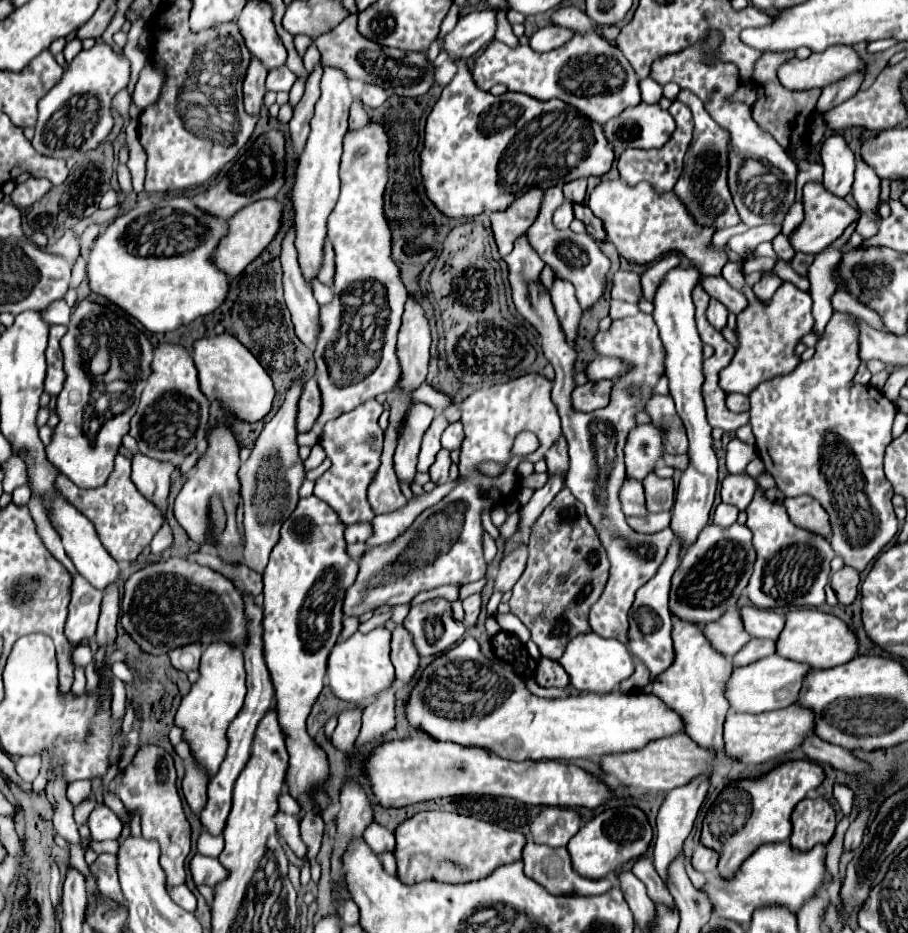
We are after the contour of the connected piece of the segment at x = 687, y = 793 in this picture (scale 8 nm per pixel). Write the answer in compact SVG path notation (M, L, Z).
M699 778L699 782L691 782L691 786L681 786L679 790L671 790L671 794L667 794L663 806L659 808L653 860L655 860L655 868L657 868L659 876L663 878L665 886L669 884L669 866L675 858L679 858L683 854L683 842L693 830L693 824L697 820L697 812L699 812L703 800L705 800L707 788L709 788L709 782L703 782L703 778Z

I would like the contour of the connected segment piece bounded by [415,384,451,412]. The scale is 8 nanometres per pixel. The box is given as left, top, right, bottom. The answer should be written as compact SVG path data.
M423 384L423 386L415 392L415 398L417 398L417 402L423 402L423 404L435 408L437 412L441 412L441 410L445 410L445 408L451 406L451 400L449 400L443 392L437 392L435 388L431 388L431 386L427 386L427 384Z

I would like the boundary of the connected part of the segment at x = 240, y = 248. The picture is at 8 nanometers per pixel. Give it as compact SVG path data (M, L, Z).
M259 200L251 206L245 206L239 214L235 214L235 218L229 220L227 238L223 238L223 244L217 246L213 262L227 274L239 276L255 258L259 258L259 254L275 238L275 234L281 228L281 218L283 218L283 204L279 200Z

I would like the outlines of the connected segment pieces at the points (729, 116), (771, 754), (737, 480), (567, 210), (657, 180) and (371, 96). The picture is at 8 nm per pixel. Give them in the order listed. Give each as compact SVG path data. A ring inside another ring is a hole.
M711 30L701 42L695 42L695 46L689 46L677 54L667 54L657 58L651 64L651 78L657 80L659 84L675 82L681 88L689 88L693 94L697 94L703 100L705 110L711 114L711 118L729 134L727 180L741 222L747 224L749 228L769 224L769 222L781 224L787 208L795 202L797 166L787 156L783 146L779 146L779 142L753 120L751 106L747 106L745 102L731 100L741 84L739 68L731 62L721 62L721 60L709 62L711 54L719 50L721 42L723 42L723 34L719 30Z
M789 706L761 714L729 714L725 720L725 750L743 764L763 764L783 754L801 748L801 744L815 732L815 712L805 706Z
M727 474L721 482L721 500L745 510L753 500L757 482L749 474Z
M563 202L563 204L555 210L555 214L553 214L553 224L555 224L559 230L563 230L563 228L569 228L571 220L573 220L573 208L571 208L569 202Z
M673 102L671 108L669 108L669 114L675 118L677 122L677 128L671 136L671 140L659 148L659 150L635 150L635 148L627 148L619 160L617 160L617 168L619 168L619 174L621 178L629 184L629 186L635 186L639 184L641 180L647 180L655 190L657 194L665 194L669 190L673 190L679 174L681 174L681 168L684 164L684 156L689 148L689 142L691 142L691 132L693 132L693 118L691 118L691 110L683 104L683 102Z
M365 84L363 92L361 92L361 102L369 108L379 108L387 98L389 98L389 92L375 84Z

